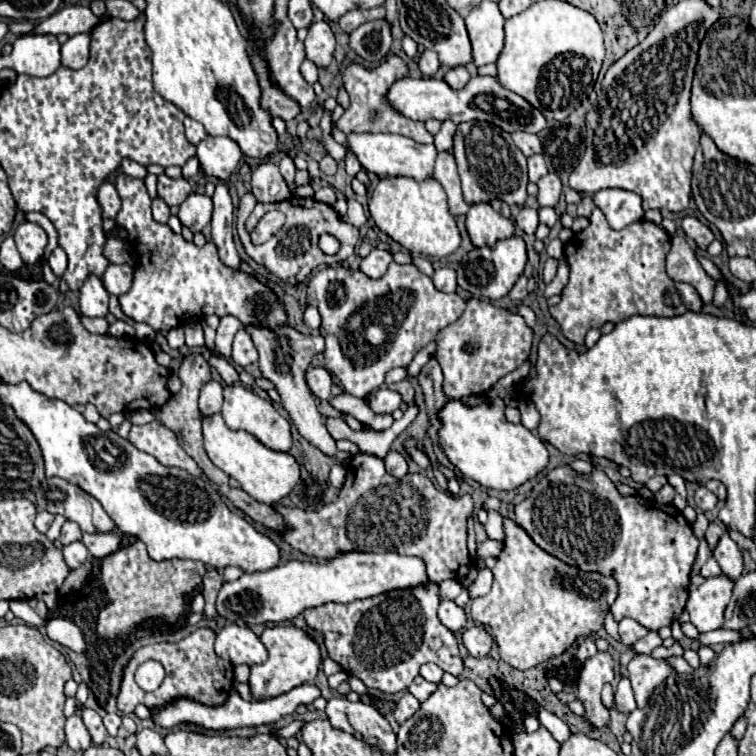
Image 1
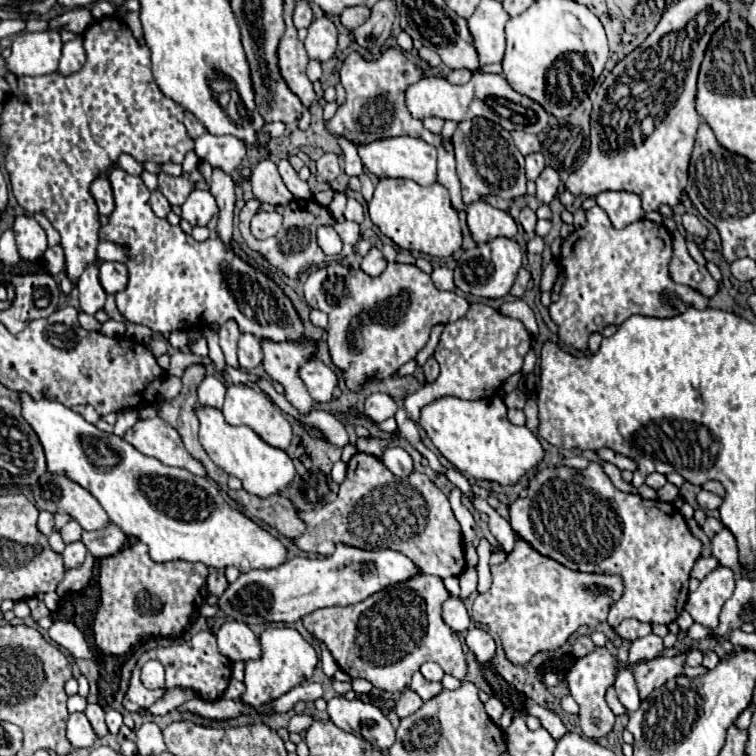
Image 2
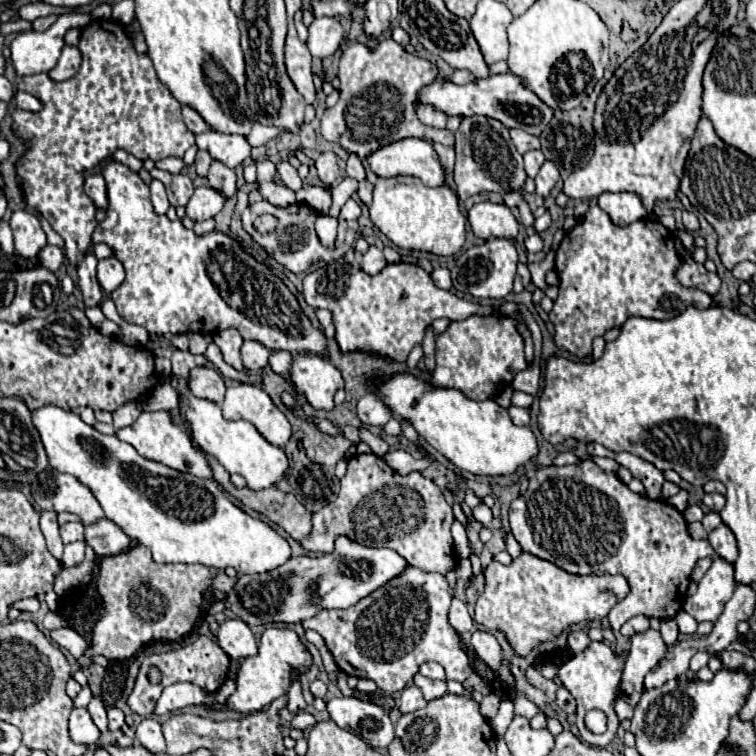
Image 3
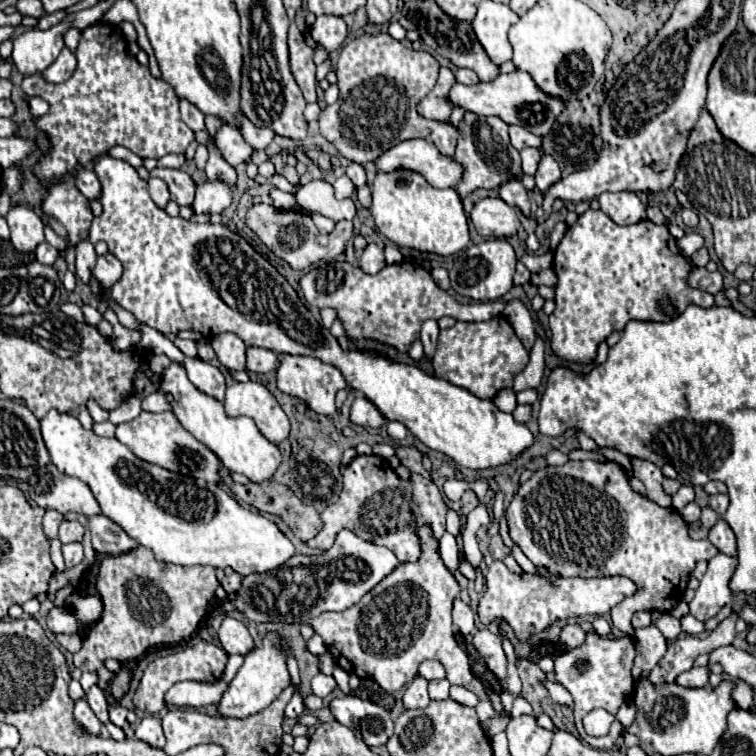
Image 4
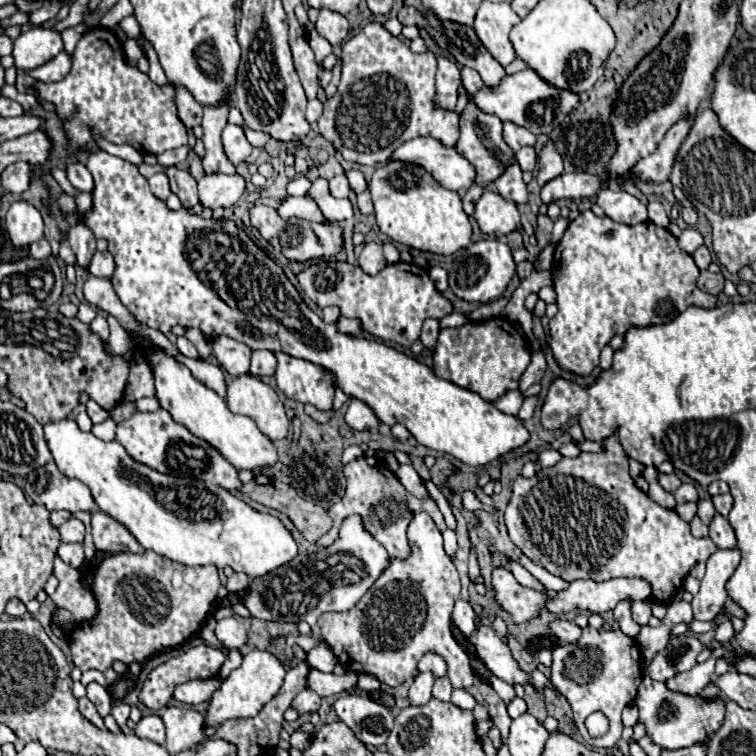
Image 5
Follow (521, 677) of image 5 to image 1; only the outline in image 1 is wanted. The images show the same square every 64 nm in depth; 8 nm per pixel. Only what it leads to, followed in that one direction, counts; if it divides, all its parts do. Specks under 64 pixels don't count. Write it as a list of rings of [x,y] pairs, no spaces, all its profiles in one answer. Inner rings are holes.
[[[472,626],[472,628],[464,630],[462,642],[474,658],[484,658],[490,652],[492,644],[494,644],[492,636],[482,626]]]

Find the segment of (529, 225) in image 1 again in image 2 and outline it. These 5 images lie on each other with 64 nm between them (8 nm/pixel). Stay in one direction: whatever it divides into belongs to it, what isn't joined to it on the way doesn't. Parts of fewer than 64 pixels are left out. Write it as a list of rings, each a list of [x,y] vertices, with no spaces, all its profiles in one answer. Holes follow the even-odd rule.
[[[522,208],[522,210],[520,210],[520,224],[522,224],[522,228],[526,230],[526,234],[528,234],[528,236],[534,236],[536,214],[534,214],[532,210],[528,210],[528,208]]]

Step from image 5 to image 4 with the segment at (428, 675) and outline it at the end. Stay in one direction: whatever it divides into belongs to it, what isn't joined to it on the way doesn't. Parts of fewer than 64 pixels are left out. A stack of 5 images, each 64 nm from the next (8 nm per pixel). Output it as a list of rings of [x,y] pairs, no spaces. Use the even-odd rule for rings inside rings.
[[[416,676],[404,694],[406,708],[426,708],[430,704],[428,696],[428,680],[424,676]]]

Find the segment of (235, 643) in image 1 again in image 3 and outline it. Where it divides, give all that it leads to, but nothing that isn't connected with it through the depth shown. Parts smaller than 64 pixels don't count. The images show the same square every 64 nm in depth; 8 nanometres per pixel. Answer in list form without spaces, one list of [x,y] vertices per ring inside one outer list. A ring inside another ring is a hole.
[[[238,618],[224,620],[220,624],[220,630],[216,634],[216,640],[218,640],[220,648],[230,658],[246,658],[246,656],[254,656],[258,652],[254,634],[250,632],[248,624],[244,624]]]

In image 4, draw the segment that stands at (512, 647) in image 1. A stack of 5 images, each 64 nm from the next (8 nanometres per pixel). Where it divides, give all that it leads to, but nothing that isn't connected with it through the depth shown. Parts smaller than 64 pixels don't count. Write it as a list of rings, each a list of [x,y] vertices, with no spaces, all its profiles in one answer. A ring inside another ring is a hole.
[[[494,562],[486,574],[486,592],[480,600],[480,620],[488,624],[494,618],[504,618],[518,638],[526,640],[532,632],[548,628],[554,620],[566,620],[570,616],[602,616],[610,612],[624,596],[636,594],[636,584],[624,576],[610,578],[562,578],[554,576],[556,582],[550,584],[546,576],[524,574],[516,576],[502,562]]]

